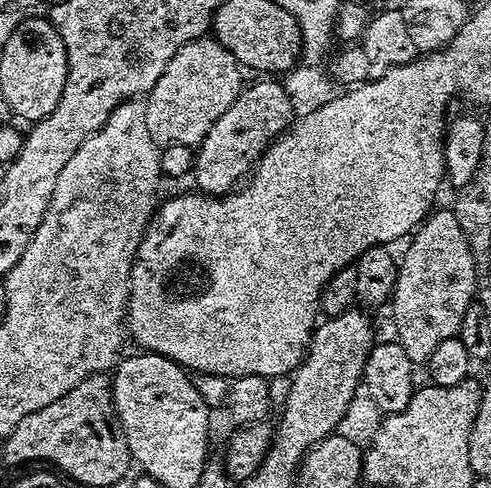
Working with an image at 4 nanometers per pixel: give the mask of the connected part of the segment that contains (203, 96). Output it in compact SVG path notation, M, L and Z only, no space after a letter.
M203 37L184 45L176 57L168 61L168 69L164 69L160 81L156 81L154 88L145 96L148 133L152 133L152 141L159 148L168 145L197 148L208 129L216 125L216 117L236 101L244 86L242 74L244 71L238 59L217 39Z

